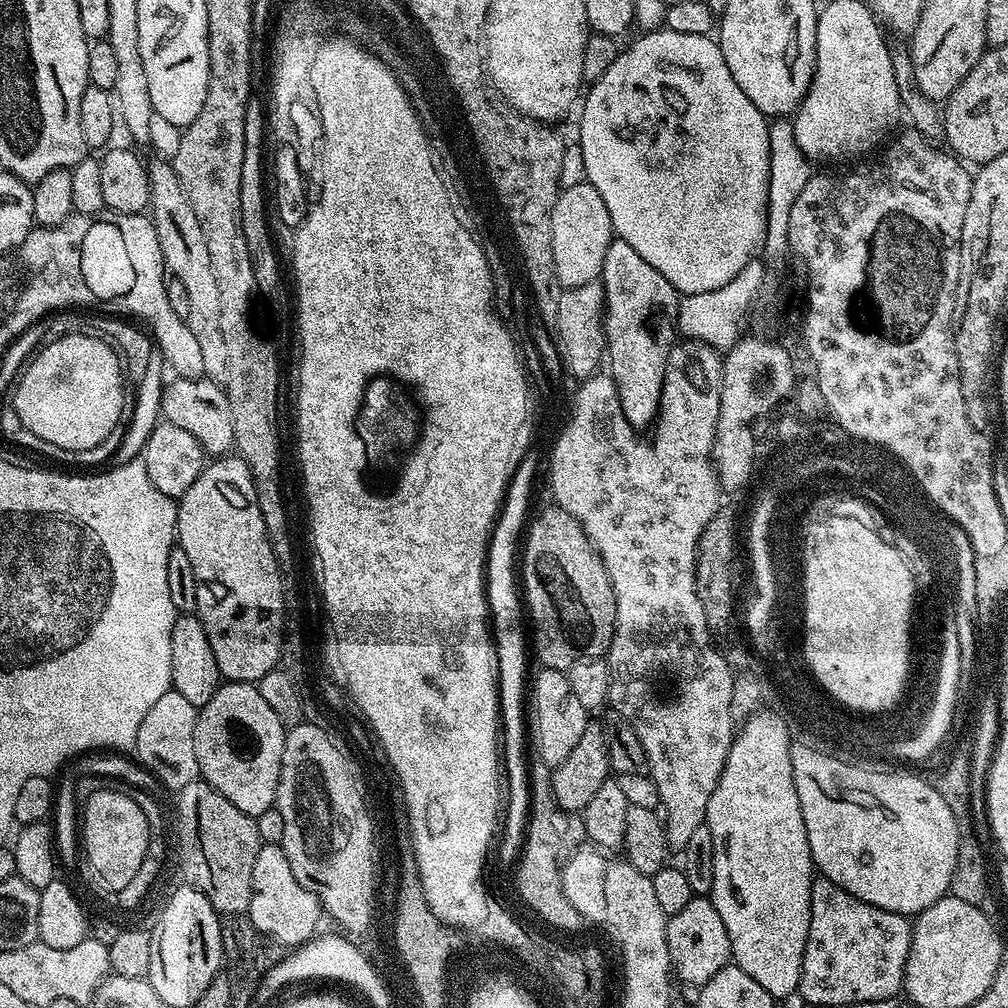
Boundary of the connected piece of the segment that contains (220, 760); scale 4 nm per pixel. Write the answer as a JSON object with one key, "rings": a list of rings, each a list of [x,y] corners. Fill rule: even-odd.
{"rings":[[[224,682],[217,688],[214,698],[205,708],[199,709],[194,730],[194,754],[198,758],[200,776],[213,788],[218,790],[238,810],[253,818],[260,816],[276,803],[276,791],[280,781],[282,750],[286,729],[278,722],[278,714],[270,710],[270,705],[262,699],[262,694],[252,682]]]}

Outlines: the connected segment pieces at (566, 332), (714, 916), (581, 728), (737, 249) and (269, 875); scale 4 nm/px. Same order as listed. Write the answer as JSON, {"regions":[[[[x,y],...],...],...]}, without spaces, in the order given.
{"regions":[[[[600,280],[586,282],[586,286],[574,286],[561,291],[558,298],[558,314],[554,321],[554,341],[559,360],[565,373],[577,376],[583,382],[597,375],[606,356],[604,346],[604,285]]],[[[693,895],[684,909],[668,917],[666,946],[672,959],[675,979],[684,984],[706,984],[732,960],[730,934],[726,934],[726,926],[722,926],[722,917],[718,915],[718,910],[714,910],[711,899],[703,896]]],[[[541,667],[536,677],[530,680],[530,710],[536,713],[536,724],[538,726],[538,740],[534,754],[546,762],[549,770],[556,768],[566,757],[570,750],[578,746],[578,738],[586,730],[590,722],[590,714],[578,702],[574,690],[570,690],[570,682],[567,675],[558,668]]],[[[661,27],[659,30],[645,31],[640,37],[633,42],[629,48],[625,47],[618,54],[618,58],[614,58],[613,64],[606,70],[606,74],[602,74],[602,78],[591,81],[589,90],[583,97],[582,105],[584,109],[580,112],[580,160],[584,163],[584,172],[587,183],[594,186],[594,190],[598,190],[598,194],[602,194],[602,202],[606,202],[606,210],[610,210],[610,222],[612,223],[612,231],[621,240],[625,240],[630,246],[634,246],[634,250],[638,250],[638,254],[642,258],[646,258],[646,262],[650,262],[650,266],[654,266],[654,270],[658,270],[658,274],[662,274],[662,278],[666,278],[666,282],[670,282],[670,286],[674,286],[677,292],[684,296],[690,294],[706,294],[706,290],[718,290],[722,286],[726,286],[726,282],[730,282],[747,266],[747,264],[757,259],[761,255],[764,247],[764,239],[766,238],[766,218],[768,217],[768,179],[770,178],[770,134],[768,133],[769,121],[758,110],[758,106],[754,106],[754,102],[750,102],[750,98],[746,98],[742,86],[738,86],[738,82],[734,82],[734,74],[730,74],[730,66],[726,66],[726,58],[722,58],[722,50],[719,43],[711,35],[703,36],[702,34],[678,34],[678,30],[670,30],[668,27]]],[[[261,844],[258,858],[254,858],[247,923],[261,936],[269,936],[285,946],[297,946],[316,936],[315,926],[318,925],[321,914],[320,899],[310,890],[306,890],[306,886],[302,886],[298,878],[294,878],[294,870],[290,870],[290,862],[283,847],[278,844]]]]}

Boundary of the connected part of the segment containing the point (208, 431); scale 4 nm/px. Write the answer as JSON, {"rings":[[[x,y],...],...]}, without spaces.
{"rings":[[[169,379],[161,394],[160,411],[167,423],[194,434],[194,438],[198,438],[198,442],[209,457],[220,458],[233,451],[236,439],[234,438],[234,418],[230,414],[230,402],[227,401],[225,389],[215,384],[213,380]]]}

